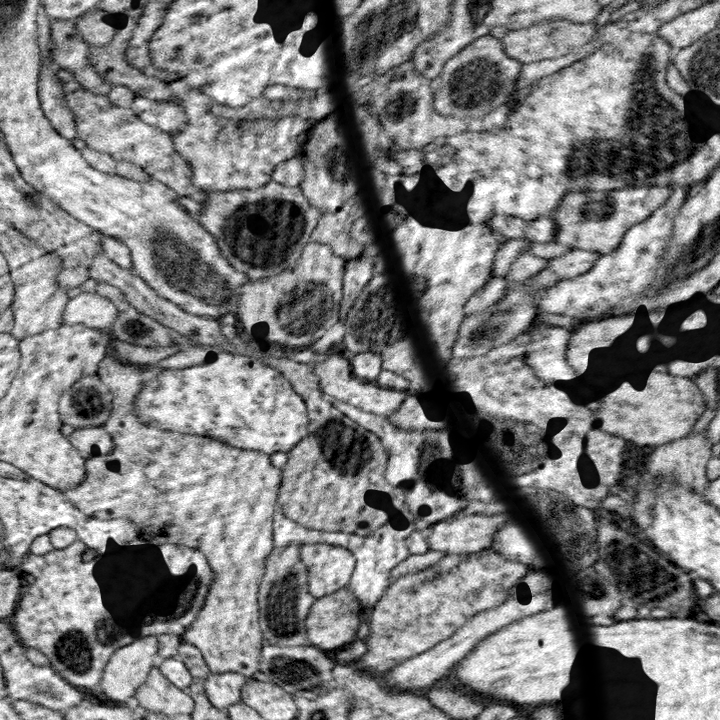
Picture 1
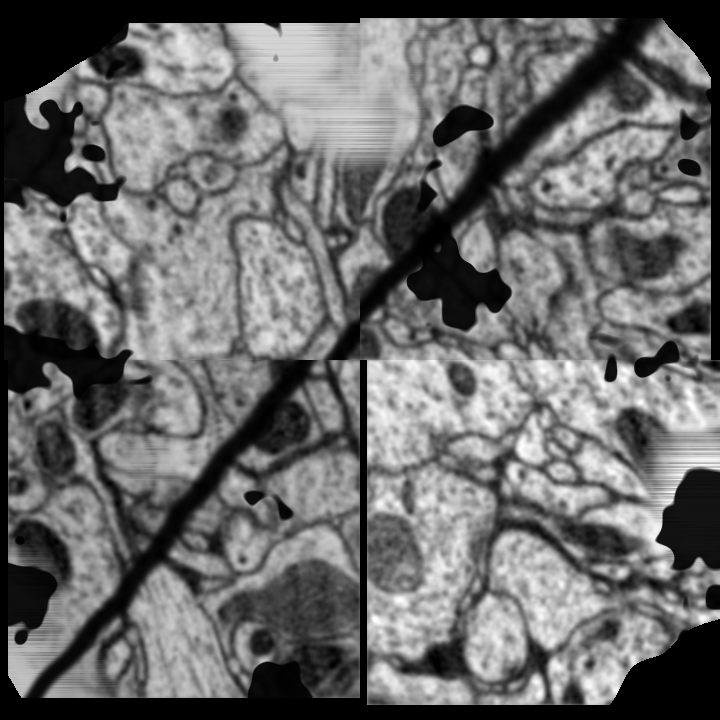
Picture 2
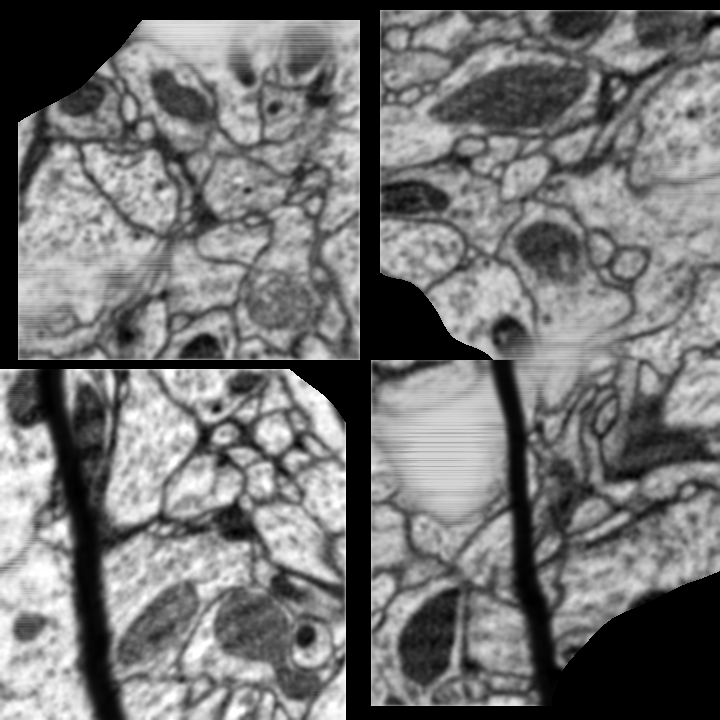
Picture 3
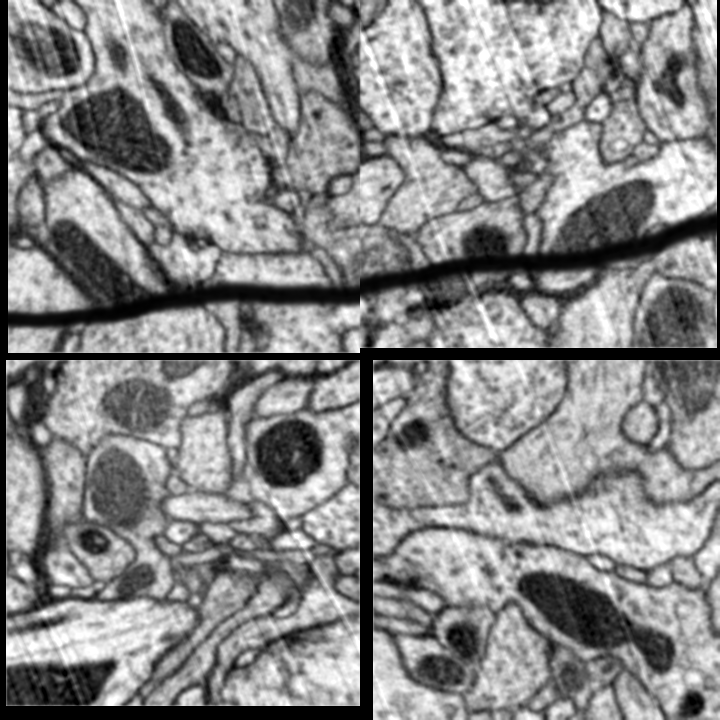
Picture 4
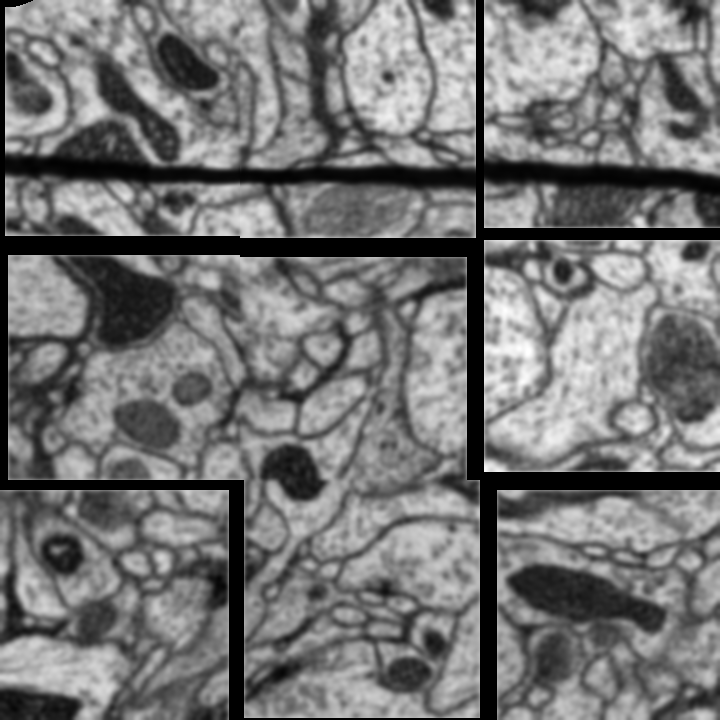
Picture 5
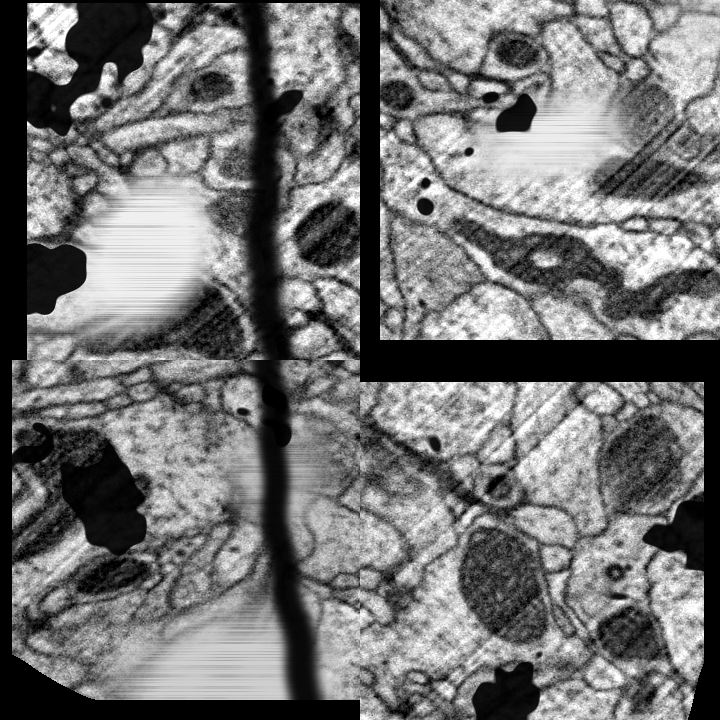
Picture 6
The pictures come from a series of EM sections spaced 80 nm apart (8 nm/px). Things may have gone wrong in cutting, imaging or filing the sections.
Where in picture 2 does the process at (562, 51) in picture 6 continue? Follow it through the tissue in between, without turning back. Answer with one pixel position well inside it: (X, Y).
(187, 288)

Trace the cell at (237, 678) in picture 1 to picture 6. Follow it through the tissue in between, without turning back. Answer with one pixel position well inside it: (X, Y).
(633, 28)

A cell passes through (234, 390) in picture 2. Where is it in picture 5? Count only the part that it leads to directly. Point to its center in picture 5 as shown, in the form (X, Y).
(385, 462)

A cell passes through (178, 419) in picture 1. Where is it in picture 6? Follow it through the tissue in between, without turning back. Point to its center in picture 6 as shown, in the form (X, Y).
(443, 399)

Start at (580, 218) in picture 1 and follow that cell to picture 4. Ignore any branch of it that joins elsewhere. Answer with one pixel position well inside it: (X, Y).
(125, 191)

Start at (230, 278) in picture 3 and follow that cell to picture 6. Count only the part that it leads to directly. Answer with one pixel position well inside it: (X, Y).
(348, 544)

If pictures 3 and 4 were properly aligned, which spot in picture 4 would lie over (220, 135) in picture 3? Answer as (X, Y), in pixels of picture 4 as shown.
(300, 83)

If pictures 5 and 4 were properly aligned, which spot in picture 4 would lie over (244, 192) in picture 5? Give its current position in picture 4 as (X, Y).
(279, 241)

